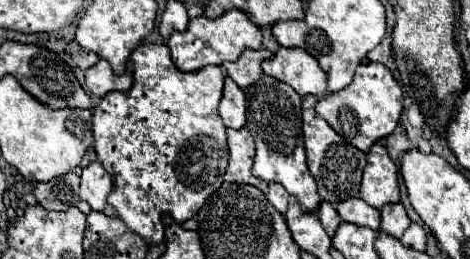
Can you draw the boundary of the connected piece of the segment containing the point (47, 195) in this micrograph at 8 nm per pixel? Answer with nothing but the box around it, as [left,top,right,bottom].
[32,172,80,210]

